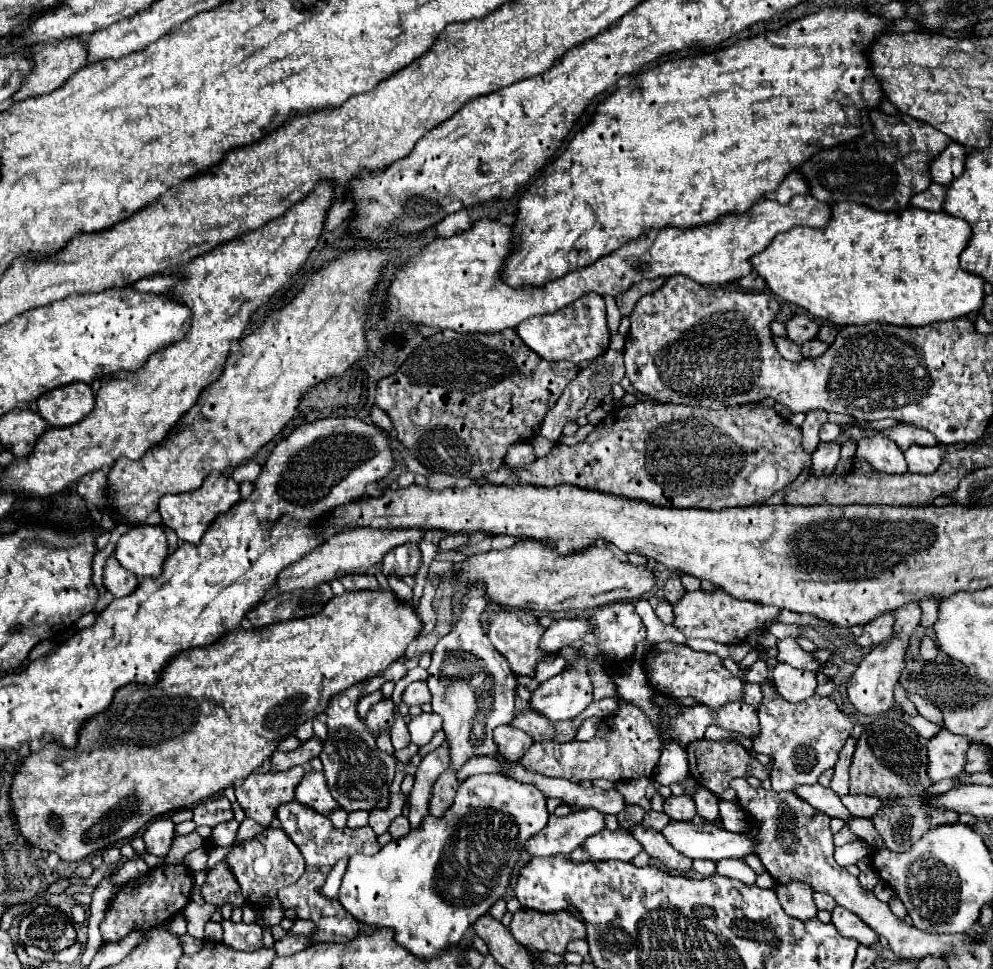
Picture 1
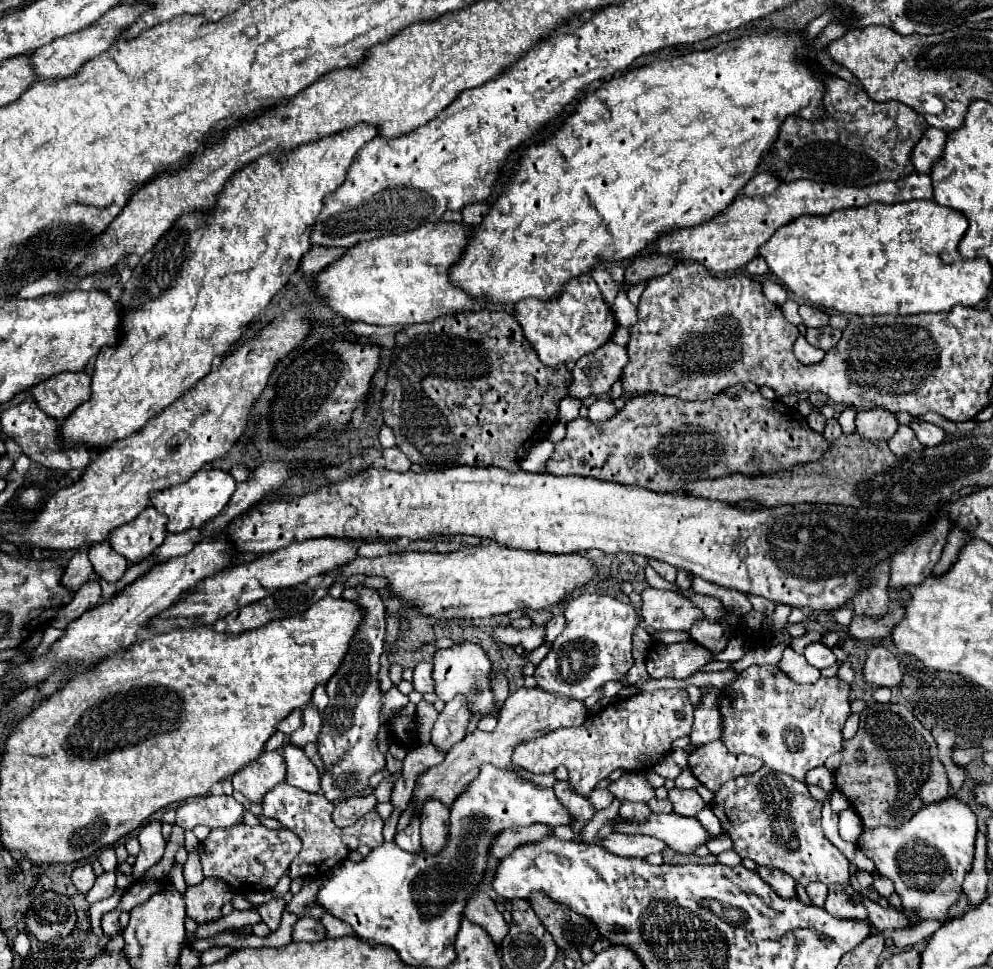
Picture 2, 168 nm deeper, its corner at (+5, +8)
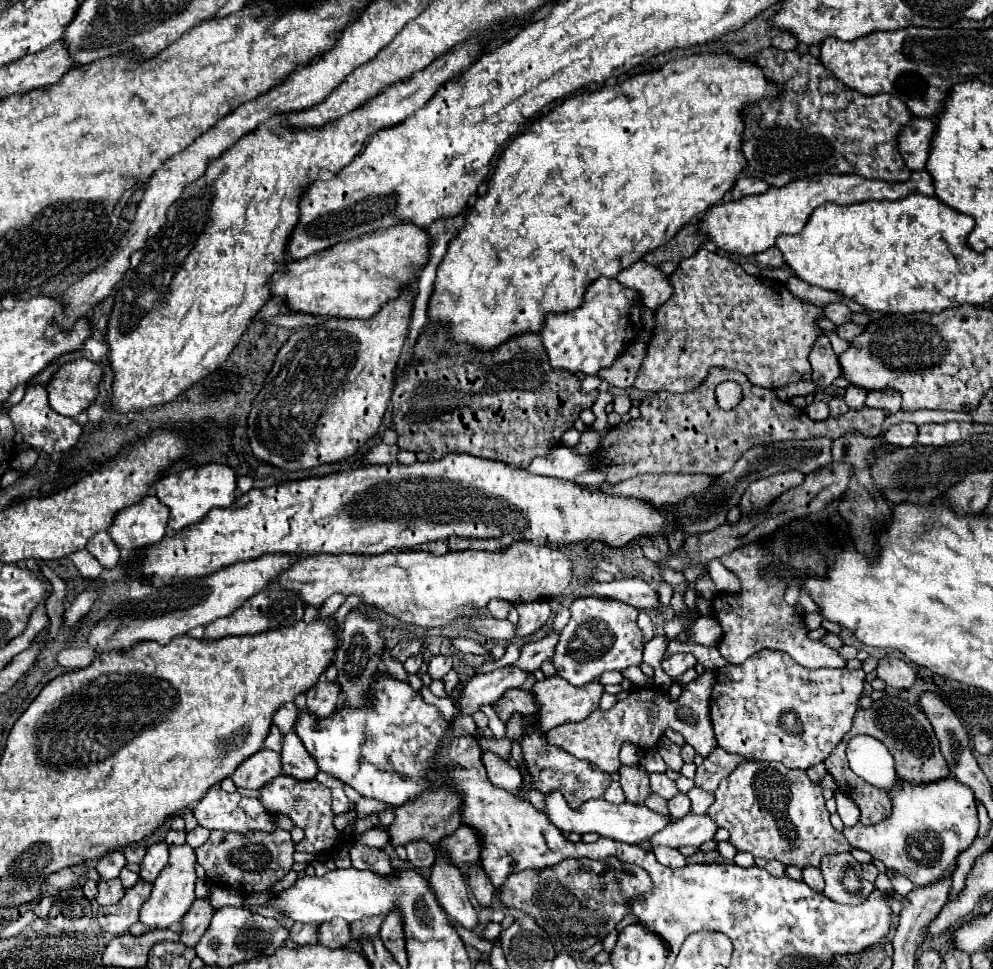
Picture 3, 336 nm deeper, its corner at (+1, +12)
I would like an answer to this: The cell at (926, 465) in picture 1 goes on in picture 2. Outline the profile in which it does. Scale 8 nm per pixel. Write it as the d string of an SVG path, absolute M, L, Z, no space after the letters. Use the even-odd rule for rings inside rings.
M899 426L897 432L891 436L891 440L887 442L891 452L895 452L895 456L905 456L907 452L911 450L919 450L923 448L919 442L917 442L917 436L915 432L909 428L909 426Z

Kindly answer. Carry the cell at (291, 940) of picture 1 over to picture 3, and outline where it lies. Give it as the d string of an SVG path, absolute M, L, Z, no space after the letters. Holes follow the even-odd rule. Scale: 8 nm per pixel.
M331 920L327 924L319 924L317 940L327 948L343 948L351 942L349 924L345 920Z

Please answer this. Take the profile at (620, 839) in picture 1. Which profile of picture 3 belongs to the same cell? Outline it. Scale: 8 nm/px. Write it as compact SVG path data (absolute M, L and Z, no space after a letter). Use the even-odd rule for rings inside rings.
M687 814L675 822L671 822L665 830L657 832L657 836L651 836L651 840L647 840L647 846L649 848L655 848L655 846L667 846L667 848L701 846L703 842L707 842L715 836L715 830L717 830L717 824L709 816Z

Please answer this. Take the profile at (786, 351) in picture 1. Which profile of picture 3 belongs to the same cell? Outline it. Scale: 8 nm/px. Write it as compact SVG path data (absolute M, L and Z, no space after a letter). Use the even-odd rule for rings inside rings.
M823 334L815 340L811 354L809 354L809 362L813 368L811 380L815 384L831 384L835 378L841 376L841 366L839 366L837 354L831 348L827 334Z

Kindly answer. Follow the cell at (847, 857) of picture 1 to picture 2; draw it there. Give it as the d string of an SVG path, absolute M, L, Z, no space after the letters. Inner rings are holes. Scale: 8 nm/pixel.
M847 808L843 812L839 812L839 834L845 842L857 842L859 832L863 832L863 824L859 814L853 808Z

